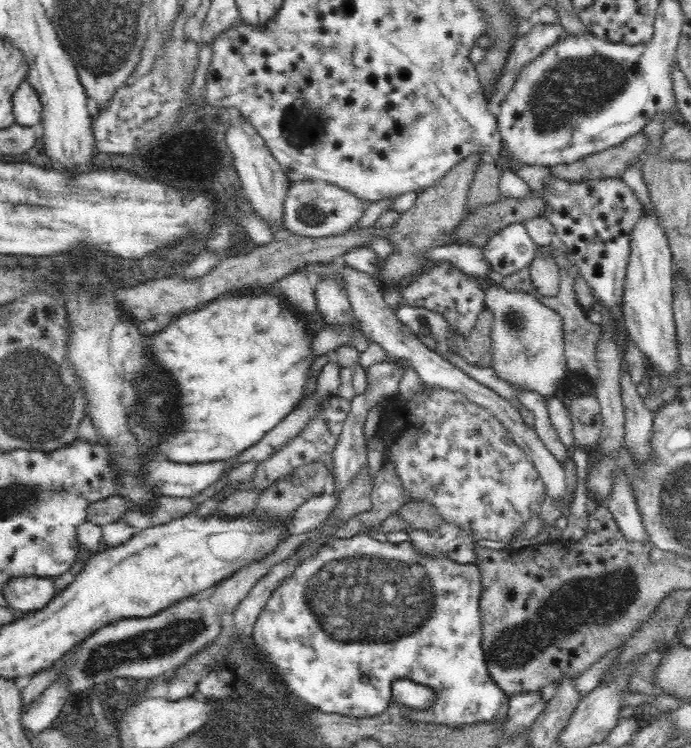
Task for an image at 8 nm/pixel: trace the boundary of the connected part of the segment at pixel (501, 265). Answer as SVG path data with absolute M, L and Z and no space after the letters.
M515 223L490 238L484 248L492 270L506 277L534 261L536 242L526 225Z

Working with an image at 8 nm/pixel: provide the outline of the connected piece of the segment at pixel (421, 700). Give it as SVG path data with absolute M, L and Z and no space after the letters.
M408 677L394 678L391 682L390 695L396 701L402 702L407 710L423 713L431 709L437 698L434 689Z

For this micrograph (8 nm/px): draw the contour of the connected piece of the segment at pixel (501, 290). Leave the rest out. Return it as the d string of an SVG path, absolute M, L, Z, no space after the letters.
M487 283L486 304L492 315L490 330L490 368L494 378L507 382L516 388L551 395L565 381L569 374L565 347L565 318L557 310L542 304L530 292L509 291L502 284Z

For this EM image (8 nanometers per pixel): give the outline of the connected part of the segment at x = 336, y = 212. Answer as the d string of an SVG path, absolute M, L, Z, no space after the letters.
M316 180L291 182L285 203L285 227L289 232L305 237L330 237L348 232L358 226L369 206L369 201L334 183Z

